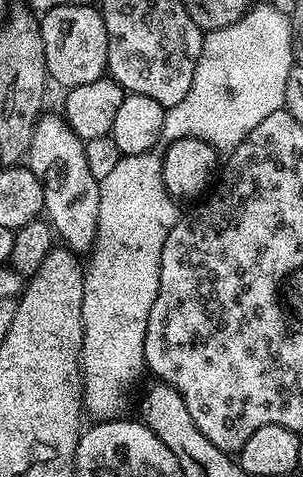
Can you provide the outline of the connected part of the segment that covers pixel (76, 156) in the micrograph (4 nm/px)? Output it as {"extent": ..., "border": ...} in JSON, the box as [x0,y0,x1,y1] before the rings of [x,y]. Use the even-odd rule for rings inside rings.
{"extent":[28,111,100,254],"border":[[[47,111],[38,117],[30,151],[28,167],[42,183],[44,190],[44,216],[57,239],[65,247],[79,254],[89,253],[98,236],[100,214],[100,181],[92,178],[88,170],[88,158],[84,158],[85,143],[74,132],[65,115]]]}

